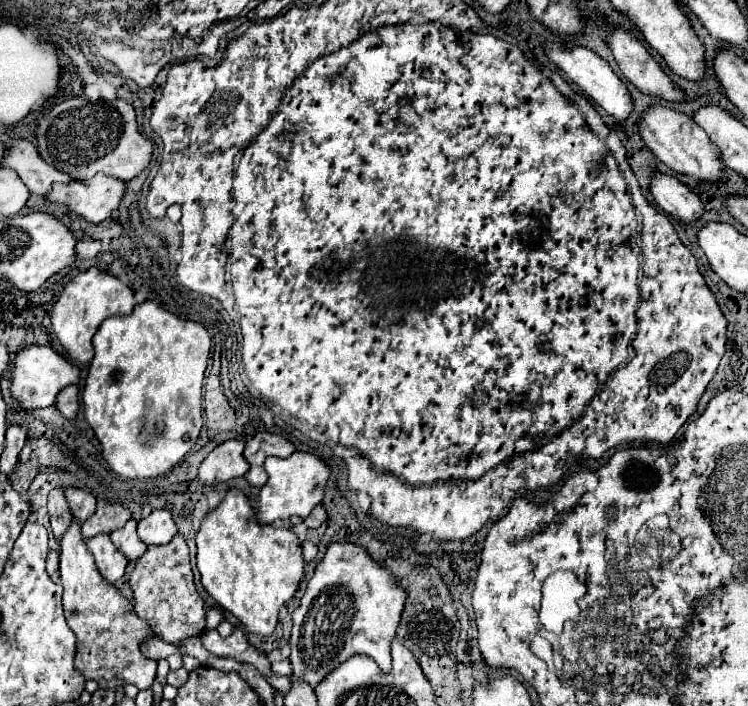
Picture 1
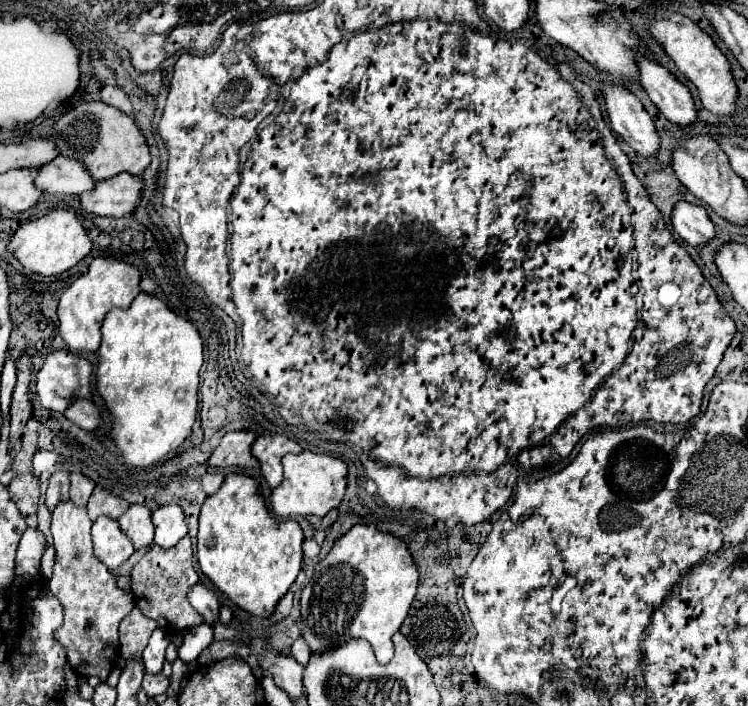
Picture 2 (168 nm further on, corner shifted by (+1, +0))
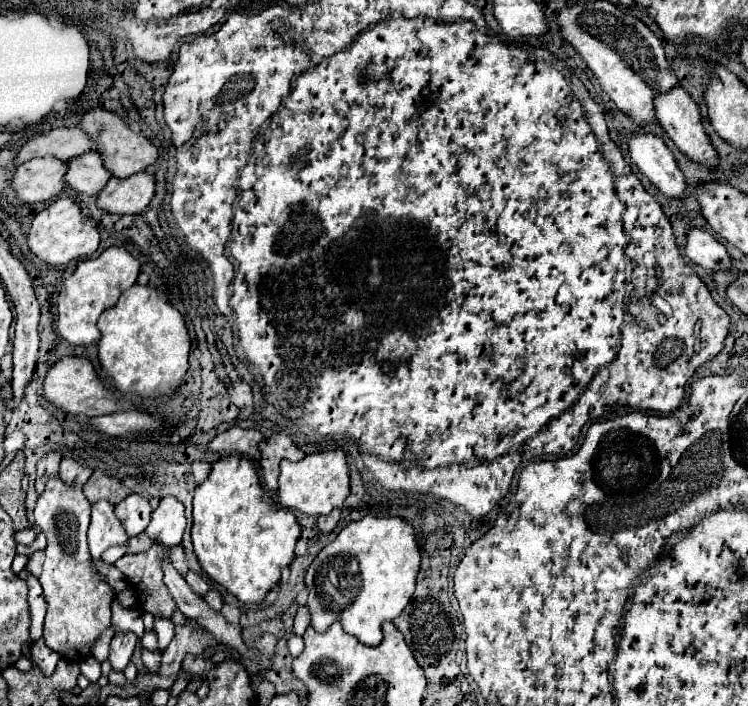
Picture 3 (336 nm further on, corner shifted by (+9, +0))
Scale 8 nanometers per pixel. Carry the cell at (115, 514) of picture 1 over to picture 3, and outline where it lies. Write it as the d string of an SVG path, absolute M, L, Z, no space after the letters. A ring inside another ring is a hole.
M94 471L90 481L84 485L84 493L90 503L98 499L106 499L112 505L118 505L118 501L122 501L128 495L126 487L118 479L106 477L104 471Z

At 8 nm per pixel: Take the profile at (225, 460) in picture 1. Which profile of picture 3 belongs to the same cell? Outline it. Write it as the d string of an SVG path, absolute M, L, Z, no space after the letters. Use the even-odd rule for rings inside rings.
M230 427L222 433L218 433L208 449L212 451L224 451L224 453L240 453L246 455L252 461L260 459L258 445L264 441L264 435L256 429L242 429L242 427Z

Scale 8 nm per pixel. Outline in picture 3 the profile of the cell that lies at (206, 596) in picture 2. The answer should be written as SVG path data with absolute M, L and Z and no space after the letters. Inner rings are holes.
M188 571L186 573L186 581L188 581L188 585L198 593L198 595L204 595L210 587L208 587L208 583L198 575L198 573L194 573L194 571Z

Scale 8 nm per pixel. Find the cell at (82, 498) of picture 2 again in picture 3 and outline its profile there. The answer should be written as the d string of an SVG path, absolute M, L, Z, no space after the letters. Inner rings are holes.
M64 457L62 463L60 463L60 477L68 483L68 485L78 485L82 487L88 477L92 475L92 469L90 467L82 467L80 463L76 463L74 459L68 459Z

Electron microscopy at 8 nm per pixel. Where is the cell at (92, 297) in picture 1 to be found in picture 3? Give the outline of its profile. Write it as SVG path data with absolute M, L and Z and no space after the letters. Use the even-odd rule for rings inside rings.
M108 247L100 257L82 259L76 271L64 281L64 287L58 297L58 317L56 317L56 333L64 337L72 345L88 345L100 339L100 331L96 329L96 321L100 313L118 303L118 297L124 289L132 287L138 279L140 263L134 259L124 247Z

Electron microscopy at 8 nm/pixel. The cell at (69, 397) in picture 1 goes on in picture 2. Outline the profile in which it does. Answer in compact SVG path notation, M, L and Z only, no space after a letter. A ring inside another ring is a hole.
M74 399L68 405L68 409L64 411L64 417L68 421L72 421L74 425L86 429L86 431L92 431L92 429L96 429L100 425L100 411L88 399Z

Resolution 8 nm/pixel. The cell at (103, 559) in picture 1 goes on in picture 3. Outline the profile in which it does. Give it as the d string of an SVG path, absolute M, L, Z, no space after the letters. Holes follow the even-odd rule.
M96 501L92 503L92 521L88 527L88 547L90 555L94 559L100 559L100 555L114 545L124 545L128 541L128 535L114 515L114 505L110 501Z

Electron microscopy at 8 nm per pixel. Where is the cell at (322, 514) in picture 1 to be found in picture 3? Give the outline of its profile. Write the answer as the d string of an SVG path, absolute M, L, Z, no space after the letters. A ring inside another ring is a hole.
M334 509L330 515L318 517L318 527L320 527L322 533L330 533L336 527L338 521L340 521L340 509Z

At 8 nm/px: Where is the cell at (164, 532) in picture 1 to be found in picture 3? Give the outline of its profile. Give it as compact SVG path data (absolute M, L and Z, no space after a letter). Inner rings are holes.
M164 497L152 513L152 521L146 529L148 537L164 543L166 547L174 547L182 543L182 533L186 529L184 505L174 497Z

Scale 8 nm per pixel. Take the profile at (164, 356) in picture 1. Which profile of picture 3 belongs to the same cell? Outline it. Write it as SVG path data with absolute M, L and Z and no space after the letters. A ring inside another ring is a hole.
M134 283L130 289L122 293L120 301L114 307L106 309L100 315L98 329L102 333L98 349L100 365L116 389L120 389L122 393L138 393L144 401L156 403L160 395L172 395L180 387L180 381L188 369L190 337L182 313L176 307L172 307L166 299L162 299L156 289Z

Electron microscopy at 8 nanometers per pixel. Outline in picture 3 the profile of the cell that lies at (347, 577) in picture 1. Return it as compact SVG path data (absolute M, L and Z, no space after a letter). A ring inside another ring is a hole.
M366 515L360 521L352 521L340 531L340 535L326 545L318 557L312 561L306 573L308 587L308 607L312 611L312 625L318 631L326 631L334 619L342 619L346 633L358 637L366 645L378 645L382 641L382 623L396 619L406 603L410 601L416 585L416 575L420 569L420 545L414 529L400 517L378 517Z

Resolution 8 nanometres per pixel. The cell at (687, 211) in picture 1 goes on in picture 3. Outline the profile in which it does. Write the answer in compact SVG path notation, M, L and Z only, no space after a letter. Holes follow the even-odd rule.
M688 229L686 241L686 255L692 263L708 269L708 271L726 271L730 269L730 253L722 243L718 243L710 233L704 229Z

